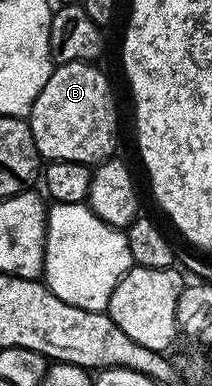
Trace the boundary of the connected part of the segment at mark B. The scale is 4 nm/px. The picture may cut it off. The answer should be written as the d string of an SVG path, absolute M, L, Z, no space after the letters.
M64 62L55 65L48 76L48 84L44 84L44 88L40 88L40 96L36 96L36 104L32 104L28 121L32 128L32 136L36 140L36 148L43 159L51 162L84 162L87 164L97 164L106 161L107 158L115 153L114 145L118 142L118 110L114 107L114 94L110 91L109 80L96 67L97 65L89 62Z

